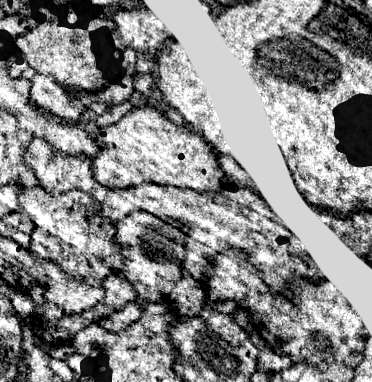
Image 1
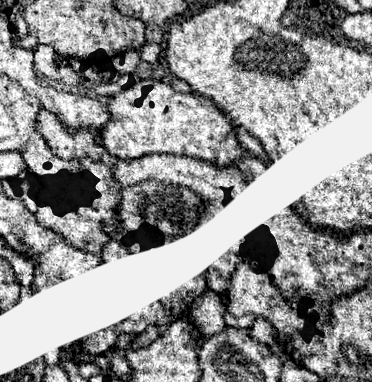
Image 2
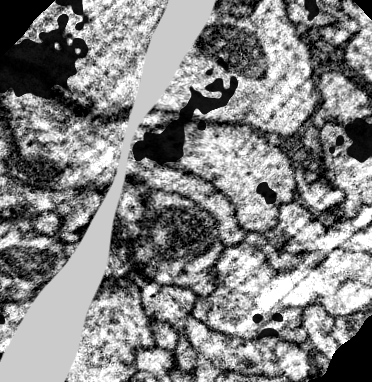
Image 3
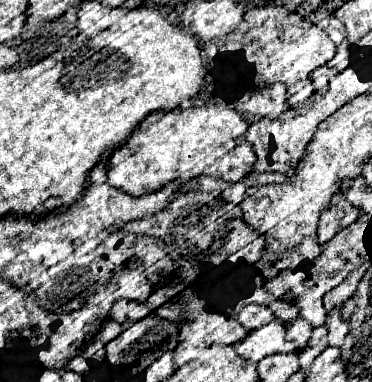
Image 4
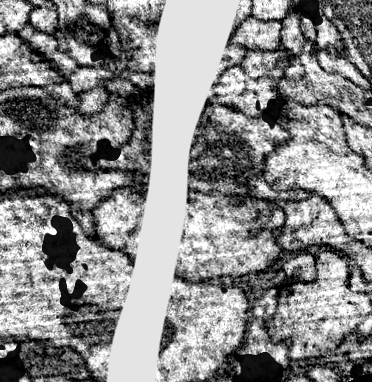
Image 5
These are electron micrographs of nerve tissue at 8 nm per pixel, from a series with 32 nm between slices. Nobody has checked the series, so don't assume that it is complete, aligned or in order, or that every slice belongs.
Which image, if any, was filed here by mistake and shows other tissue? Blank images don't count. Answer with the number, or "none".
none

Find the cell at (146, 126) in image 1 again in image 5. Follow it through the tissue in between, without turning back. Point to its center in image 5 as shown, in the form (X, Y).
(203, 237)

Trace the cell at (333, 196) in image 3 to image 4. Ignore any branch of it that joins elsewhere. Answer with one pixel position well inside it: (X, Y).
(266, 103)

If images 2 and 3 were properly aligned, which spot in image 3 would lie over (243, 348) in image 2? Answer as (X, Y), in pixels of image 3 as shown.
(41, 245)

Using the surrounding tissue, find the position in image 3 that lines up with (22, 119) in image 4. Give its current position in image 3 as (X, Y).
(116, 17)

